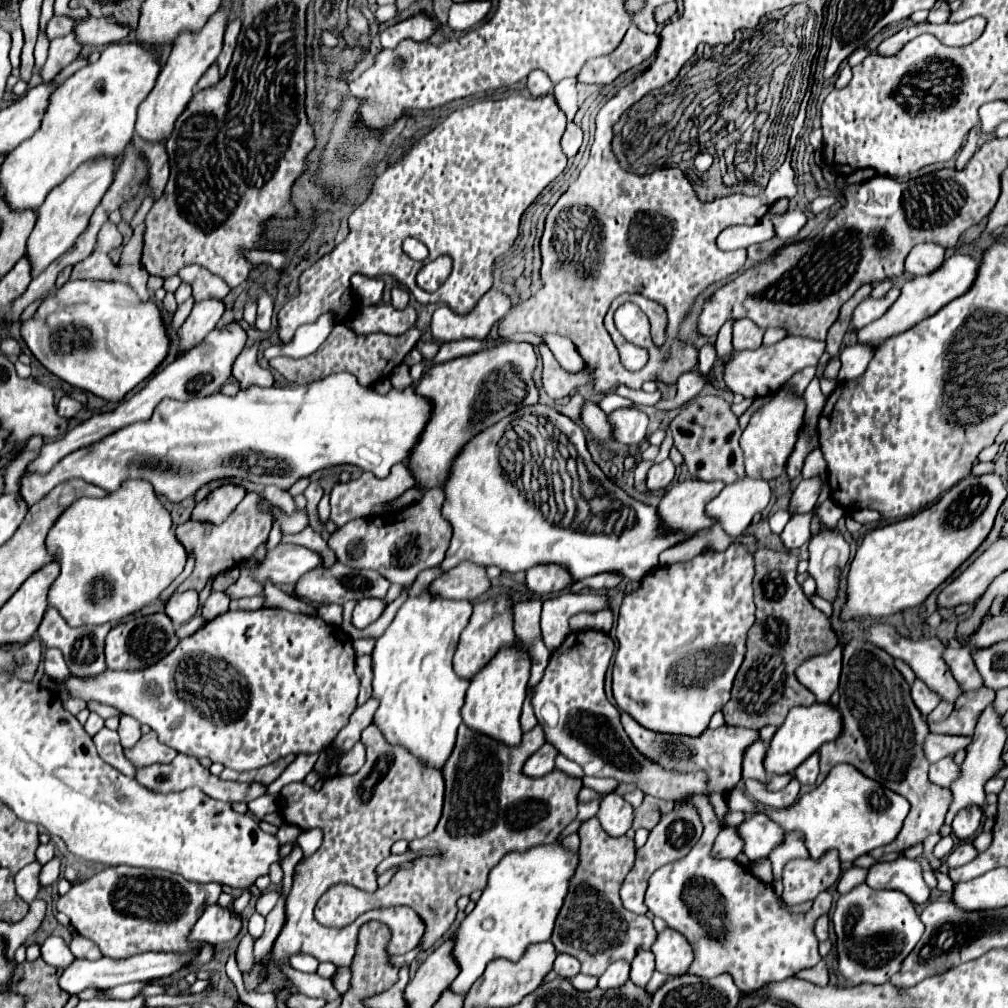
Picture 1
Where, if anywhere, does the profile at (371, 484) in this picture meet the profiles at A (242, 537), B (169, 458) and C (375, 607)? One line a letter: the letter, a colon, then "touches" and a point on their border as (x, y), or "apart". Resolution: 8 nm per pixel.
A: apart
B: touches (388, 473)
C: apart

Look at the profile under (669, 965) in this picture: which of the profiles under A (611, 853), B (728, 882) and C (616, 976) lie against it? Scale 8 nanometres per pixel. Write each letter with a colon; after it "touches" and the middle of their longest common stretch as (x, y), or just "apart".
A: touches (653, 942)
B: touches (688, 942)
C: apart

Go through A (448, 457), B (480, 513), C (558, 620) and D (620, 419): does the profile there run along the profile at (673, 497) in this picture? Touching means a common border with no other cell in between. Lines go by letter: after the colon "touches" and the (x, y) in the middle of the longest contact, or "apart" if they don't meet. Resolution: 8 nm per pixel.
A: apart
B: touches (664, 527)
C: apart
D: apart

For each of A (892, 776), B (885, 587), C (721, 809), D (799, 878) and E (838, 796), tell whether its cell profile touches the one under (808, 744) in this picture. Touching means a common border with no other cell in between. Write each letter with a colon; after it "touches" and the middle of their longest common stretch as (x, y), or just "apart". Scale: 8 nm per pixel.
A: touches (839, 732)
B: apart
C: apart
D: apart
E: apart

